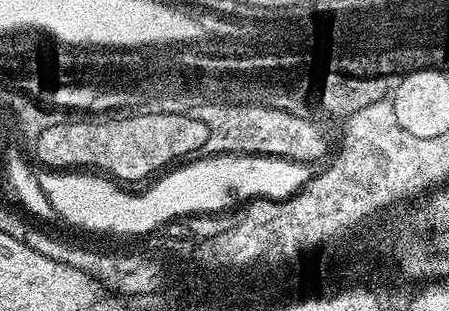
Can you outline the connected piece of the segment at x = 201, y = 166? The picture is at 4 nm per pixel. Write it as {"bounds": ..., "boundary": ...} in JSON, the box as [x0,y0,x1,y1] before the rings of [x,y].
{"bounds":[40,154,312,236],"boundary":[[[216,154],[198,158],[190,161],[195,163],[187,162],[167,170],[159,183],[151,182],[150,188],[139,195],[134,195],[125,186],[116,191],[118,183],[102,173],[83,173],[79,170],[74,176],[63,176],[59,170],[46,169],[41,172],[40,178],[44,193],[56,209],[59,220],[67,219],[72,226],[83,227],[86,231],[149,236],[162,223],[179,217],[226,213],[233,203],[241,205],[252,199],[286,199],[302,190],[312,174],[309,163],[271,155]]]}

